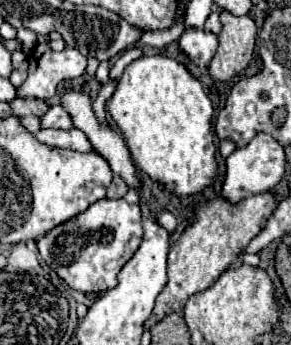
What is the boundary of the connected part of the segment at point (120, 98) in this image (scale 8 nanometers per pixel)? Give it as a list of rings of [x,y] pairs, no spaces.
[[[151,55],[133,61],[117,81],[117,89],[107,109],[123,133],[137,169],[149,175],[149,179],[159,183],[167,193],[175,197],[193,197],[211,185],[217,173],[217,149],[213,143],[211,127],[213,105],[205,95],[201,83],[181,63],[163,55]]]

